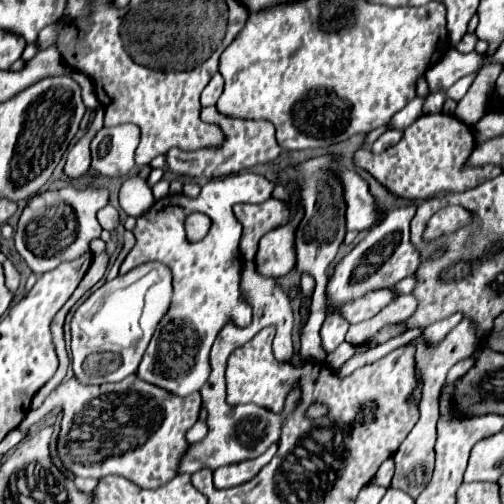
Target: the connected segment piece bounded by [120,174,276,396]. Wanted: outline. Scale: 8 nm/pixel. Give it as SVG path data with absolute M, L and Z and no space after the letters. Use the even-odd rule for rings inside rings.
M234 174L222 180L206 182L196 198L168 194L156 200L148 212L138 216L134 226L136 246L120 266L120 274L126 274L146 262L164 262L164 266L172 270L172 302L168 314L164 314L156 334L152 336L148 350L144 352L136 372L138 378L176 396L198 392L210 376L208 354L218 332L228 322L238 328L252 322L252 308L240 292L240 270L244 260L238 250L238 242L242 226L234 218L232 206L238 202L262 204L272 196L274 186L274 182L258 174ZM190 212L202 212L212 220L208 234L200 242L186 240L184 218Z

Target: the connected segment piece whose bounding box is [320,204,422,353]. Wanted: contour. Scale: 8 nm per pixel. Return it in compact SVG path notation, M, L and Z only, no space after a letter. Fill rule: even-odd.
M414 204L392 210L384 218L384 222L378 228L374 228L372 232L368 232L368 236L356 248L352 248L340 260L340 264L334 268L334 272L330 276L330 282L328 282L328 288L326 288L328 316L326 316L326 322L324 322L324 326L320 330L322 346L327 353L331 353L337 348L337 340L340 340L340 336L338 338L337 334L341 335L343 341L345 340L346 330L350 326L338 312L334 314L332 302L340 304L340 302L346 302L346 300L360 298L362 294L368 294L370 290L378 290L378 288L384 288L384 286L392 288L402 278L414 274L418 270L418 266L422 264L420 252L410 242L410 220L414 218L414 214L416 214L416 206ZM322 334L328 334L327 337L331 337L331 343L329 343L327 337L322 337Z

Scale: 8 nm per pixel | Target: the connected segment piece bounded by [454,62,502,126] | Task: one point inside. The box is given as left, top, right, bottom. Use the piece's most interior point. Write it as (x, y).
(470, 109)

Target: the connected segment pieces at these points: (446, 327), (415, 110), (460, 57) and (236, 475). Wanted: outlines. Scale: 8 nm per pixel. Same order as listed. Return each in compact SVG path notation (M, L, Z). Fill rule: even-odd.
M456 312L456 314L452 314L452 316L448 316L448 318L444 318L442 322L434 322L434 324L430 324L426 330L424 330L424 334L422 334L422 338L426 338L428 343L437 343L440 338L444 338L460 320L462 320L464 316L460 314L460 312Z
M416 96L414 100L410 100L394 118L392 118L392 128L408 128L412 122L416 122L416 118L422 116L422 104L424 104L426 96Z
M450 50L444 54L444 58L440 62L436 62L436 66L428 68L426 80L428 80L432 92L448 90L456 80L460 80L462 76L468 76L480 68L482 68L482 54L476 54L476 52L460 54L456 50Z
M274 443L272 448L268 448L258 458L252 458L248 462L238 462L238 464L214 470L214 486L216 488L232 488L232 486L238 486L238 484L244 484L244 482L252 480L260 472L260 468L272 460L272 456L276 454L277 450L278 443Z

